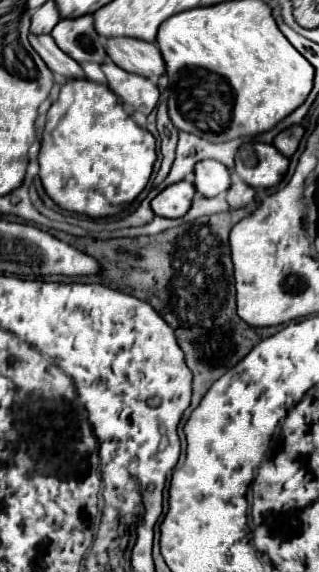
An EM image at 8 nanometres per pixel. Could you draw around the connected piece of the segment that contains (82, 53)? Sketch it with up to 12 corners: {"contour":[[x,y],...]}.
{"contour":[[93,17],[61,19],[51,37],[77,63],[109,61]]}

